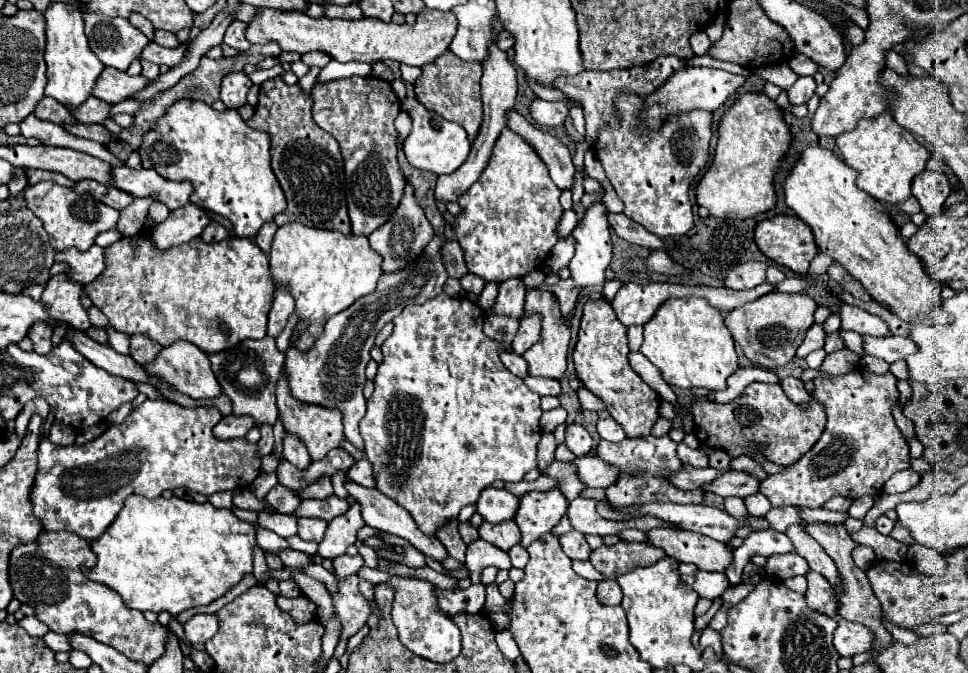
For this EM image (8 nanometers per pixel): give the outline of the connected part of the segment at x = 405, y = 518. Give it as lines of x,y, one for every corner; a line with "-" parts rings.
350,479
344,481
344,487
348,489
348,495
362,507
362,517
364,517
366,525
370,525
370,527
374,527
374,529
382,529
382,531
394,533
394,535
398,535
398,537
402,537
402,539
406,539
406,541
410,541
420,553
424,553
424,555
428,555
428,557
432,557
432,559
436,559
436,561
440,561
440,563
448,557
446,547
444,547
436,537
434,537
434,539
428,539
428,535
422,535
422,533
418,531
416,523
410,519
410,513
402,511
402,507
398,507
392,499
386,499
386,495
382,495
378,489
370,489
370,487
358,485
358,483
350,481

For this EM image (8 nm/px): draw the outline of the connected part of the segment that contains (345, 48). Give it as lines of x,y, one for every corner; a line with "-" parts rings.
262,9
258,19
254,19
246,29
246,39
250,43
268,43
276,41
282,51
296,51
300,55
308,51
324,51
336,61
364,61
364,63
376,63
394,59
398,63
422,67
424,63
430,63
430,59
436,59
444,51
448,51
450,39
454,37
458,21
454,19
452,11
438,11
428,9
418,13
414,25
396,25
396,23
384,23
380,19
362,17
356,21
344,21
344,19
312,19
306,13
300,11
278,11
278,9

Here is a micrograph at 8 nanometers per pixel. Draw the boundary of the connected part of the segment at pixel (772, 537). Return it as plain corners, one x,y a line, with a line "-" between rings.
774,529
754,531
744,539
744,543
738,549
734,549
734,567
730,567
730,571
726,571
726,575
728,575
730,583
738,585
742,567
746,563
750,563
754,555
770,557
776,553
790,553
790,551
794,551
794,547
784,533
774,531

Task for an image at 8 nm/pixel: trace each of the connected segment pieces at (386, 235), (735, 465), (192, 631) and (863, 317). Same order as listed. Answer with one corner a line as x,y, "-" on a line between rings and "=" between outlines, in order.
406,185
406,195
404,195
402,203
398,205
398,211
394,211
394,215
388,219
388,223
384,223
378,231
374,231
368,237
368,241
370,241
370,247
382,257
382,271
392,273
392,271
400,271
400,269
406,269
408,265
412,265
416,261
416,257
424,251
424,247
430,243
432,235
434,235
434,231
432,231
428,219
424,217
424,211
416,203
412,187
=
742,455
740,459
736,457
736,459
730,459
730,467
732,469
740,469
740,471
746,471
746,473
752,473
752,475
756,475
758,479
766,479
766,473
764,473
764,469
752,459
752,457
746,457
746,455
=
198,613
184,623
186,641
192,645
206,643
210,637
214,637
218,633
218,625
220,625
220,621
218,621
216,613
=
840,303
836,313
842,319
842,329
856,331
860,335
876,335
876,337
890,335
888,325
880,317
870,315
868,311
860,309
860,307
854,307
854,305
848,305
848,303

